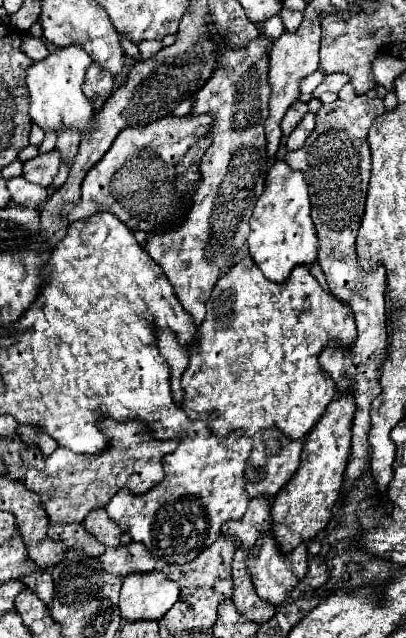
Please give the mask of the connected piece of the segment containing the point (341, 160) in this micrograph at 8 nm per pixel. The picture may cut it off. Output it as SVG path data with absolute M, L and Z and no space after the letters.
M355 96L351 102L335 100L331 104L323 104L317 112L315 130L305 140L303 148L291 150L285 156L285 162L293 170L301 170L305 182L309 186L311 198L311 218L319 236L319 266L325 272L329 290L347 302L353 308L357 338L351 346L341 346L337 342L329 342L319 356L321 368L333 378L339 392L351 390L357 402L355 418L353 418L353 440L351 440L351 462L345 470L345 488L353 486L353 480L361 476L369 458L369 406L379 386L379 364L385 360L387 334L385 334L385 268L377 266L371 272L365 272L359 266L355 240L357 230L363 218L369 172L371 172L371 154L367 144L367 130L373 118L385 112L381 98L365 98Z

